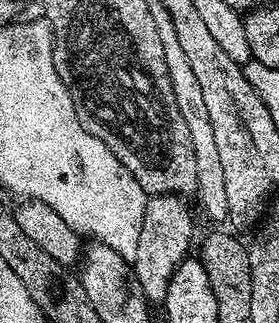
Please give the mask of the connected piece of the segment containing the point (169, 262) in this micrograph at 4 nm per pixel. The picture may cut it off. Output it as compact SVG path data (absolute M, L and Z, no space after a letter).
M153 195L145 202L143 227L139 227L139 247L135 259L131 262L139 287L150 303L164 302L171 275L181 266L181 262L190 256L189 244L193 241L193 217L177 195Z

